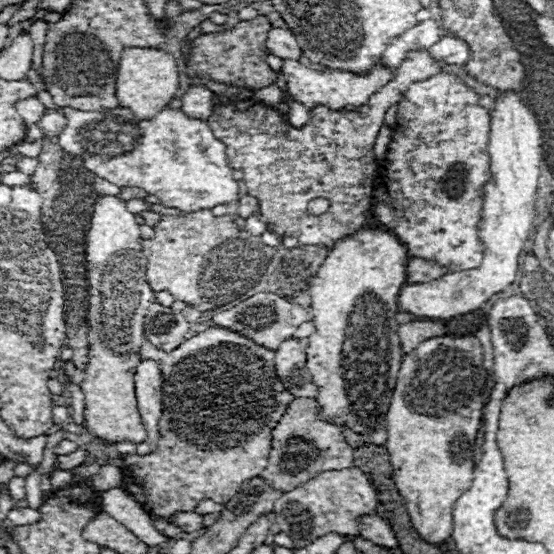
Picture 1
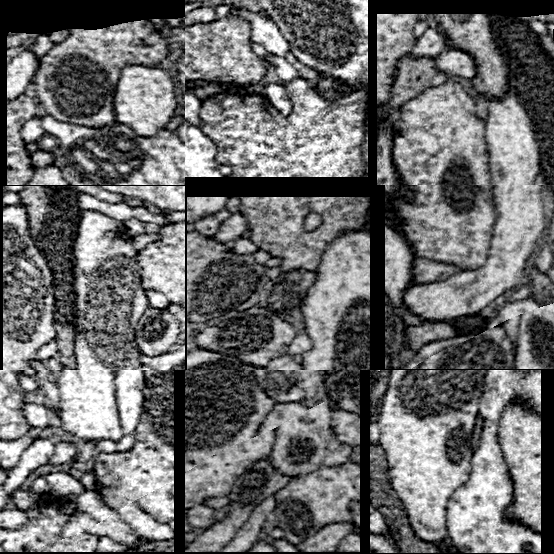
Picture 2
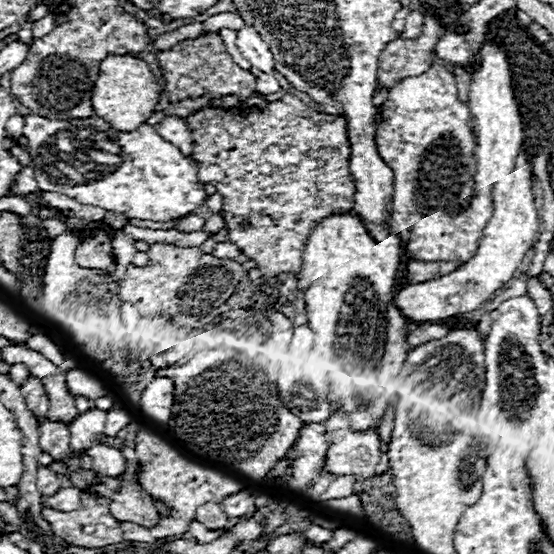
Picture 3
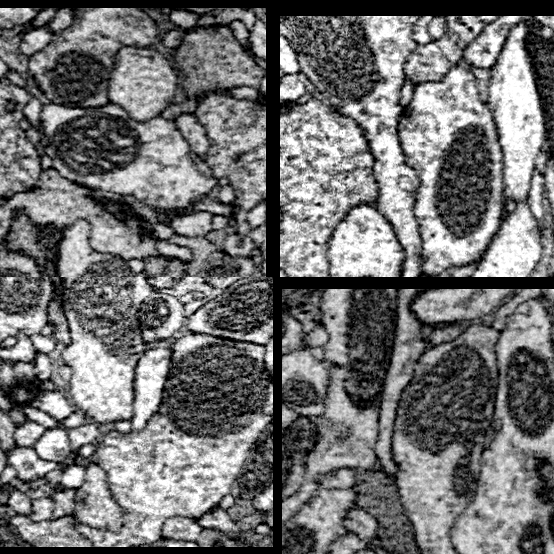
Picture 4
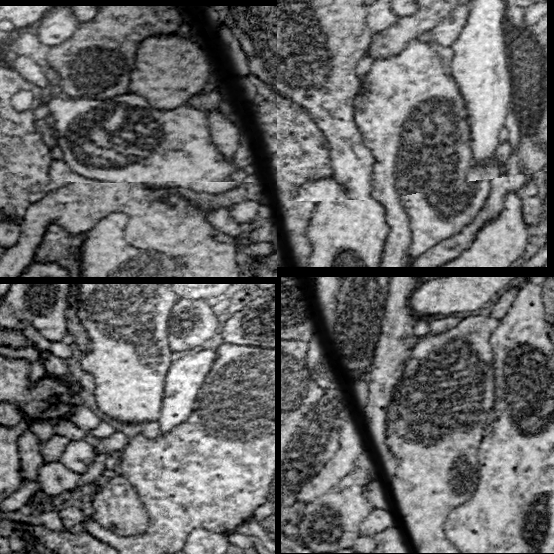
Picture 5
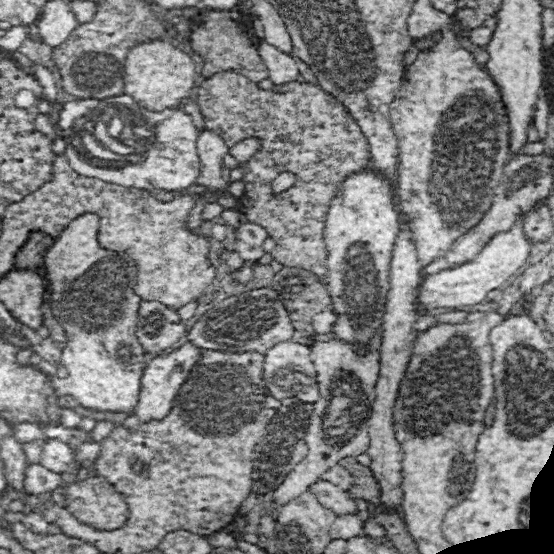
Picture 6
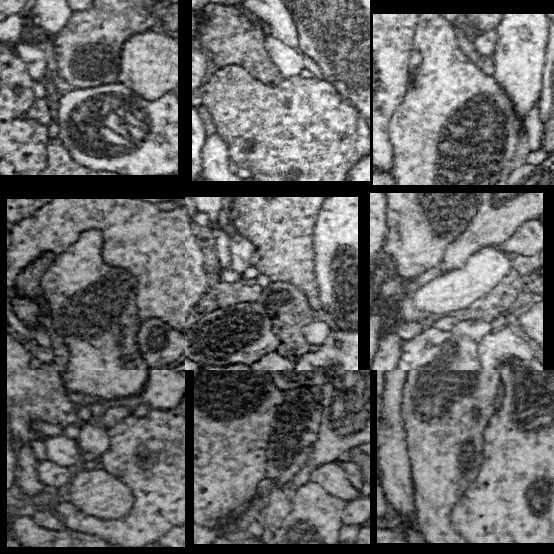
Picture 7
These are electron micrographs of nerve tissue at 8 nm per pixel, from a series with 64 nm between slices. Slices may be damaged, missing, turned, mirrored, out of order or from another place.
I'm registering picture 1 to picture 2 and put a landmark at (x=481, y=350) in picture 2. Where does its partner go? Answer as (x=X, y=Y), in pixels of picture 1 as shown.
(x=456, y=355)

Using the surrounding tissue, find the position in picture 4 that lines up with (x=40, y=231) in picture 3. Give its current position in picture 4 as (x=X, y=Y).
(x=60, y=213)

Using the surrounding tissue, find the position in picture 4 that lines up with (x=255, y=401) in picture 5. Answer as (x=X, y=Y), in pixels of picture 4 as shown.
(x=222, y=394)

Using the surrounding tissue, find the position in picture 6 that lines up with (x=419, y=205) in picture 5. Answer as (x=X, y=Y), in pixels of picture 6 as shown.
(x=429, y=210)

